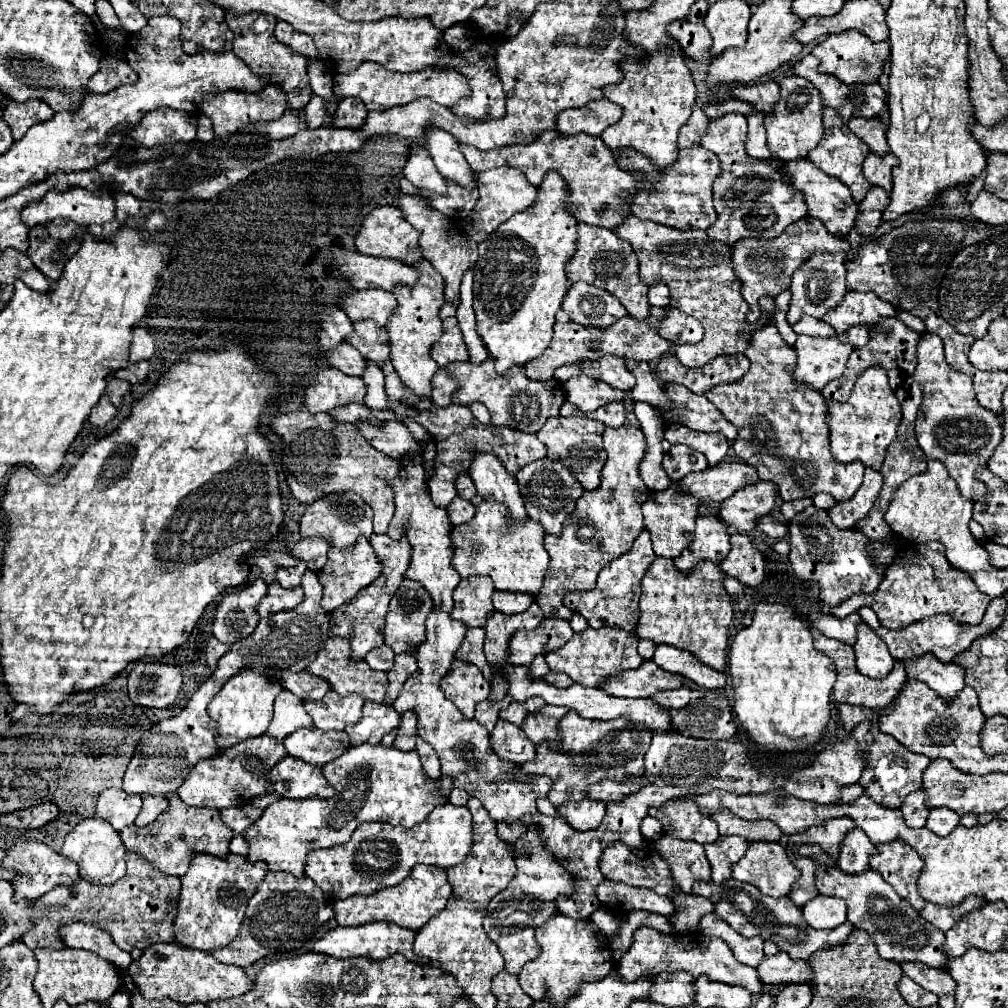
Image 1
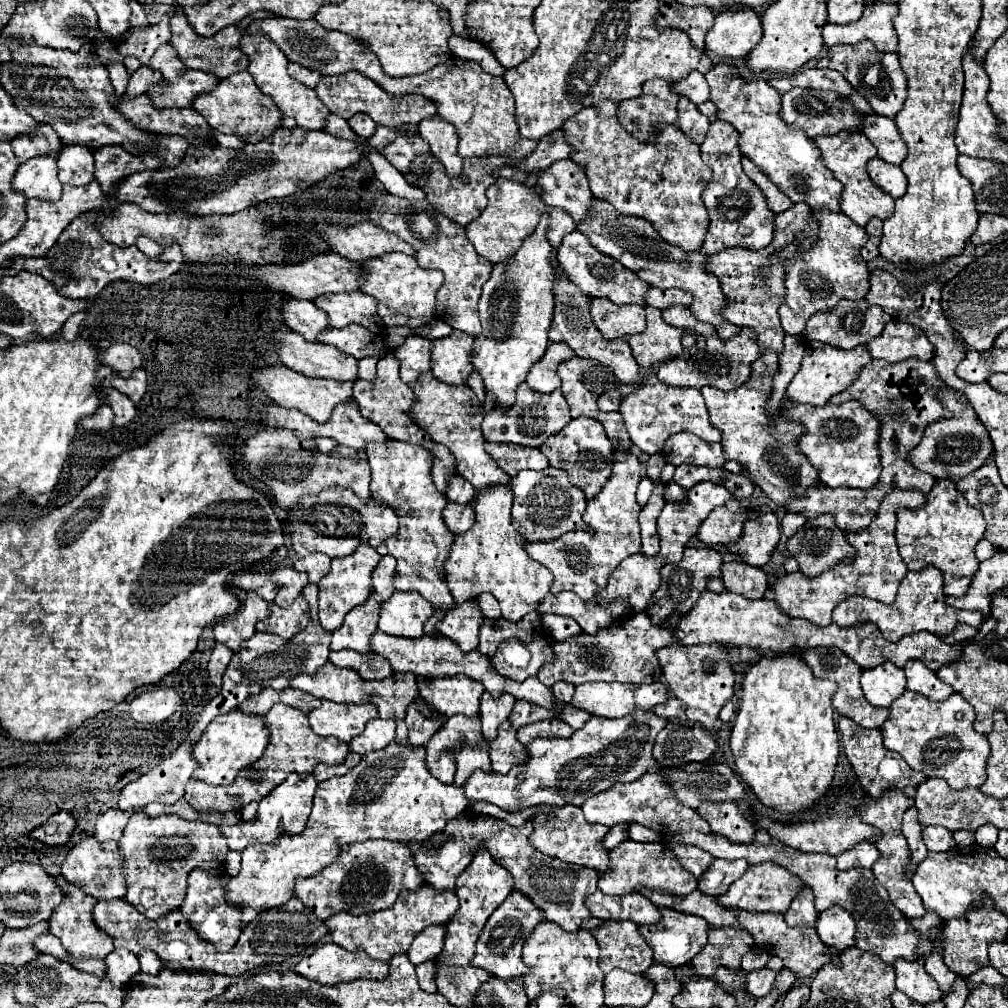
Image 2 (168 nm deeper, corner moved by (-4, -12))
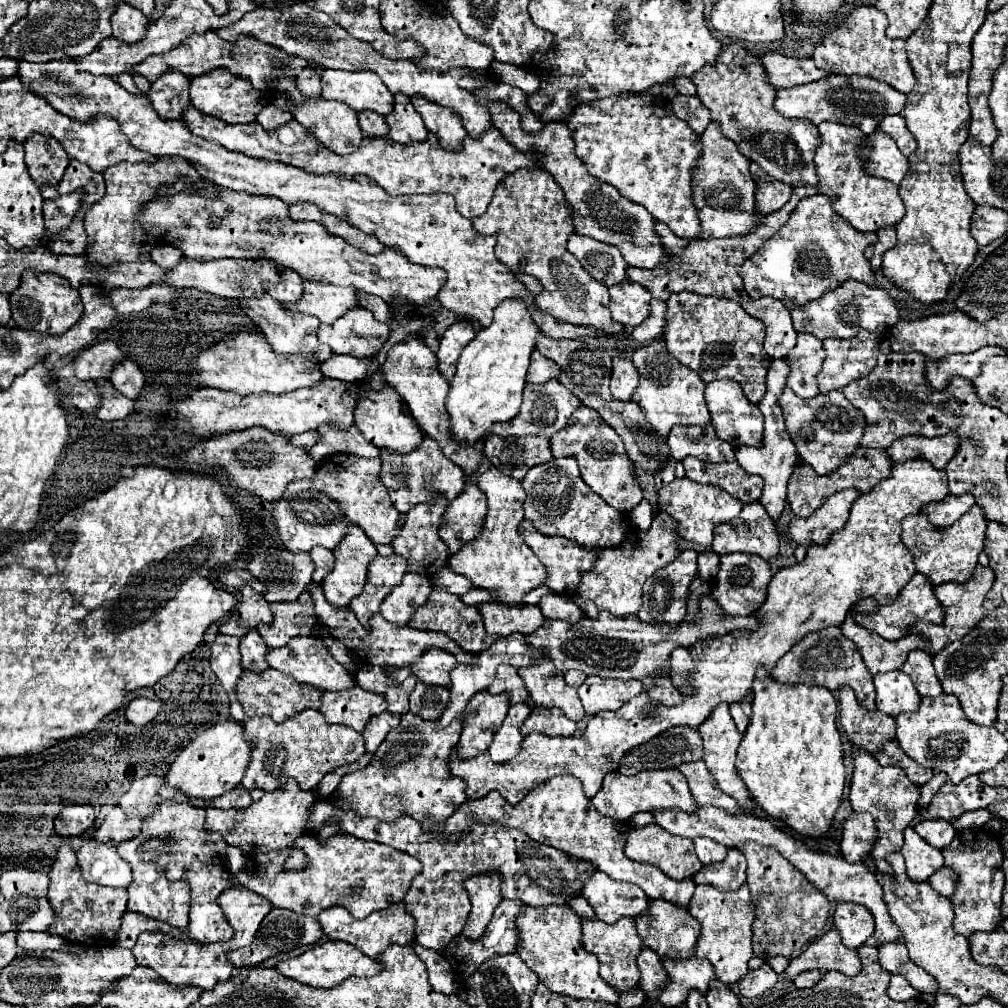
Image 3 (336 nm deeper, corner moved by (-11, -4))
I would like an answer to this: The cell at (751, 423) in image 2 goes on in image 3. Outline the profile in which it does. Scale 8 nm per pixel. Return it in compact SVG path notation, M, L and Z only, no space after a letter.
M730 379L708 383L706 385L706 405L708 405L708 411L712 415L712 427L720 439L734 445L734 449L744 447L744 445L750 445L750 447L762 445L764 415L756 403L750 403L746 399L742 385L730 381Z

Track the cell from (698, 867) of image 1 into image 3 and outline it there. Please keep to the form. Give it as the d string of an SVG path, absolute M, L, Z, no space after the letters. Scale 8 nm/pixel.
M698 837L694 841L694 845L696 845L696 855L704 865L714 863L714 861L722 861L726 857L726 851L728 851L724 845L718 845L716 841L710 841L704 837Z

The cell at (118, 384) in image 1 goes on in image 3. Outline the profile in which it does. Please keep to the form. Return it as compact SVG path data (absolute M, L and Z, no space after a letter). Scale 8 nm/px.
M108 379L98 381L100 391L102 391L102 403L98 405L98 417L102 421L114 421L114 419L124 419L134 411L134 401L124 397L122 393L116 391L116 387Z

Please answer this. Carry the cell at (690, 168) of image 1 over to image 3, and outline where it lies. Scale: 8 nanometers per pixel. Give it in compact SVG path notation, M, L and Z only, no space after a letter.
M634 93L630 97L606 97L602 101L590 101L590 105L578 105L570 121L566 123L572 139L576 141L576 155L584 161L586 169L600 181L614 185L626 199L644 205L652 217L672 229L682 239L700 237L698 209L692 201L692 181L696 165L702 157L700 135L690 125L672 113L670 99L654 97L650 93Z

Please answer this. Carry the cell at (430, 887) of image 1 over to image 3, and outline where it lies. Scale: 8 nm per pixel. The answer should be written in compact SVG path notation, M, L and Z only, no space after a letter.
M404 901L392 903L388 909L374 911L366 919L354 919L344 907L330 907L330 909L322 911L316 919L318 919L324 933L330 939L346 941L346 943L354 945L356 949L360 949L362 953L366 953L368 957L372 957L372 959L378 957L380 953L384 953L390 945L394 945L394 943L398 943L398 945L408 943L410 945L410 943L414 943L414 937L416 937L416 931L414 931L416 923L414 923L414 917L410 917Z

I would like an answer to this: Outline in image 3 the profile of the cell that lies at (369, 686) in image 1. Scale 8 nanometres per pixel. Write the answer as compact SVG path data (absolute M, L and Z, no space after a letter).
M294 637L288 645L280 649L272 649L266 659L272 669L294 677L298 683L308 683L322 691L348 691L356 687L354 677L338 661L334 661L326 645L322 641L316 641L314 637Z

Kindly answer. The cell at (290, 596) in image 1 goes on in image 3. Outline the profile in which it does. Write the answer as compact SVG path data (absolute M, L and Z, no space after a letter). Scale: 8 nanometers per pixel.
M308 591L300 593L300 597L292 603L272 603L270 607L274 613L274 621L270 623L270 627L266 623L256 627L268 647L276 649L288 645L292 637L310 635L316 615L314 601Z

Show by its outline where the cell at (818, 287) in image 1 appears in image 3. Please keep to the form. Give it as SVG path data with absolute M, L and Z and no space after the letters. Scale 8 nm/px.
M818 193L798 203L788 223L774 235L774 239L766 241L762 249L742 265L740 277L752 299L770 295L802 307L808 301L822 297L826 291L838 289L848 279L876 287L872 265L864 257L864 249L874 241L876 233L856 231L832 209L830 197Z

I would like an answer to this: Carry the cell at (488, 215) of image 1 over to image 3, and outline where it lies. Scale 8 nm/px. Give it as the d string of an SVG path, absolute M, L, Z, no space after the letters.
M518 169L506 175L488 205L488 211L472 219L476 235L494 235L496 237L496 257L506 263L512 271L518 269L522 257L528 259L524 273L530 273L540 279L542 293L536 299L540 311L552 315L558 321L572 325L594 327L602 331L604 337L614 339L620 351L626 351L630 339L624 333L624 325L618 325L610 317L610 295L608 287L594 281L580 261L566 249L570 233L574 233L572 209L566 203L564 191L558 187L554 177L544 169Z

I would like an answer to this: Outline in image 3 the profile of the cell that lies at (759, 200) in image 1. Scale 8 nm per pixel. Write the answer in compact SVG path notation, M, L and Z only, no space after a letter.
M716 121L702 133L702 161L698 161L694 177L694 205L698 205L698 217L702 225L702 239L712 237L738 237L754 233L762 225L762 217L756 209L756 185L748 171L750 159L746 159L734 141L730 141Z

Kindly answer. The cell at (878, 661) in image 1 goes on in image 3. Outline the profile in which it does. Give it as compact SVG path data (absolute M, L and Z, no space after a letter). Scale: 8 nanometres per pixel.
M902 669L874 675L874 687L876 687L876 707L882 713L894 717L902 711L918 709L920 695L910 675L906 675Z

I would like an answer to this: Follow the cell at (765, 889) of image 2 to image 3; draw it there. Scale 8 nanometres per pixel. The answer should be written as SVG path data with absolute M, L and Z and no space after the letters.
M748 883L738 891L722 893L712 885L698 885L694 901L690 901L688 911L702 925L700 939L696 943L696 957L708 959L714 965L716 977L726 985L736 985L748 973L748 961L752 953L752 923L754 923L754 903Z

